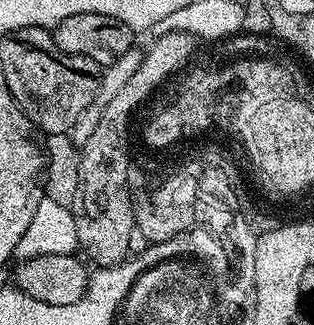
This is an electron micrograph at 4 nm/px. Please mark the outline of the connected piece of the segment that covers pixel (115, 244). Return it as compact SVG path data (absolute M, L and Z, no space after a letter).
M165 33L154 40L155 44L142 52L137 73L129 77L125 86L115 94L113 101L105 105L101 121L93 128L89 141L81 144L79 154L79 174L76 199L70 203L73 220L76 221L78 246L96 268L116 267L132 254L129 237L135 230L135 209L132 194L126 191L126 174L133 168L131 143L127 140L127 130L131 127L131 114L142 108L158 92L162 83L174 71L182 72L195 51L197 40L185 33Z

